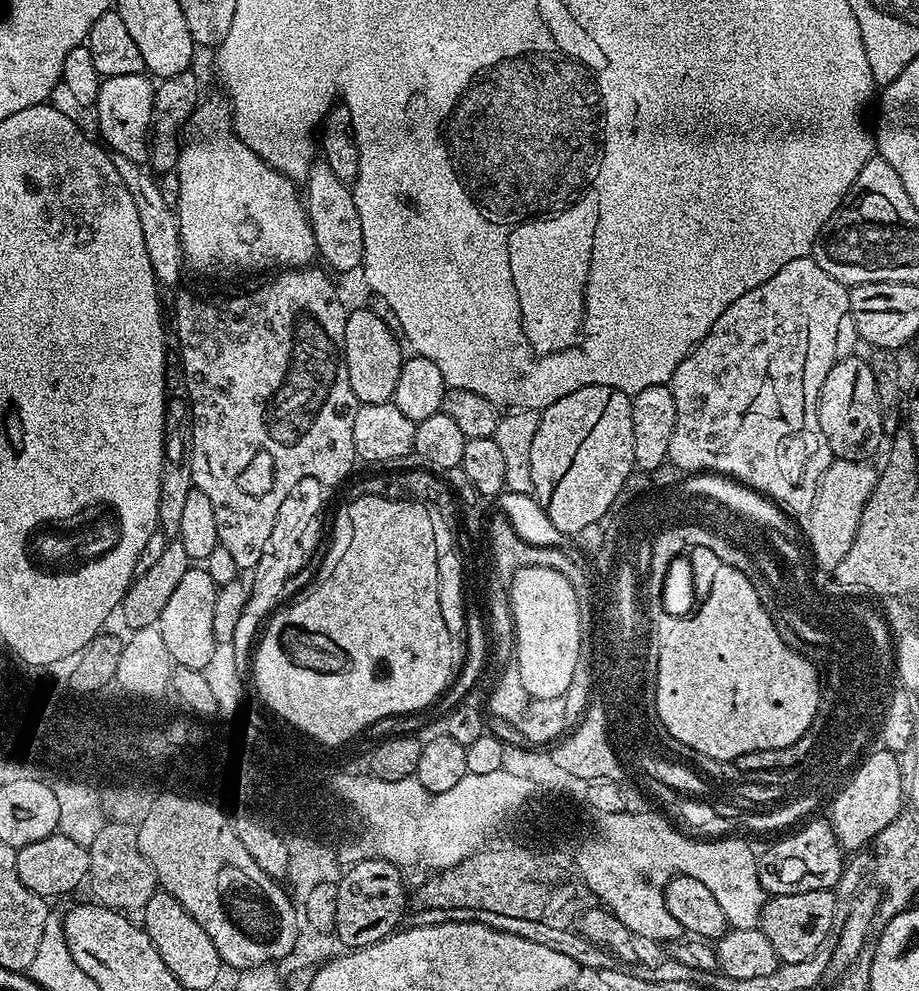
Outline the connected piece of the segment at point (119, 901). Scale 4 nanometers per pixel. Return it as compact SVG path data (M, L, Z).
M108 822L98 830L94 842L87 845L90 866L86 888L92 891L91 899L105 908L113 908L130 920L143 921L146 902L158 890L152 885L154 869L142 854L138 840L132 840L127 828L112 828Z

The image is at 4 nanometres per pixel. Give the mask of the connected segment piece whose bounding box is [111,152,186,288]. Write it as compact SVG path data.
M111 153L118 174L122 174L122 182L126 182L126 190L130 190L130 198L134 198L134 206L138 206L138 222L142 222L142 238L146 238L146 254L150 254L150 266L156 275L157 285L172 288L186 272L184 251L180 245L180 222L176 218L174 208L166 204L157 184L157 177L147 167L138 165L130 158L122 158L122 154Z

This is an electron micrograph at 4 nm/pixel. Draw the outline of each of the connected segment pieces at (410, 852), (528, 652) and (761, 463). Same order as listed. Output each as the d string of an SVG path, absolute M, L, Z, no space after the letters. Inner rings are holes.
M502 768L493 770L490 774L470 774L465 771L453 784L435 794L424 788L415 775L398 778L398 782L386 782L373 775L367 779L350 778L343 782L343 787L356 815L366 824L355 851L362 859L380 853L380 856L391 856L393 860L419 860L423 864L433 865L452 864L453 861L460 860L464 852L480 844L480 840L496 828L504 815L508 815L514 808L525 807L529 803L528 790L530 791L527 780L508 774Z
M526 566L513 574L509 598L511 600L512 622L515 625L514 668L518 684L534 698L565 697L571 679L568 677L568 664L574 664L574 599L568 600L568 587L572 584L546 566Z
M811 255L803 256L802 258L794 258L794 262L786 262L786 266L782 266L782 270L778 270L778 274L774 274L774 278L766 278L766 282L762 282L762 286L754 286L754 290L750 290L746 294L742 294L742 298L738 298L738 302L734 302L730 306L726 306L726 310L722 310L722 314L718 318L718 322L714 322L714 326L710 326L708 333L700 339L695 348L688 353L688 357L678 366L678 370L674 370L672 379L670 381L670 387L674 394L674 406L676 407L676 421L674 422L674 438L670 438L670 450L668 451L668 460L670 464L673 464L676 468L681 468L684 474L693 473L720 473L724 476L730 476L736 480L740 480L748 488L752 488L756 492L759 492L761 496L767 496L769 500L774 504L780 505L781 509L789 517L800 518L807 517L811 508L814 506L816 491L818 490L819 479L822 478L822 474L832 464L834 459L834 453L830 445L828 445L828 439L825 434L822 434L822 427L818 422L818 406L819 406L819 394L822 390L822 386L826 382L826 374L830 374L833 364L838 359L838 353L836 353L836 343L840 340L840 323L845 323L846 317L849 315L848 311L848 294L849 289L842 282L838 282L834 278L830 278L830 274L826 274L826 270L822 270L822 266L818 266L818 262L813 260Z

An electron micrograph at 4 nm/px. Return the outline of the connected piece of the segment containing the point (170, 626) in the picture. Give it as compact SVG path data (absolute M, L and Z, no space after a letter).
M189 566L186 574L178 581L174 594L166 602L158 621L162 642L170 650L173 665L202 669L214 653L214 598L218 585L210 578L207 567Z

